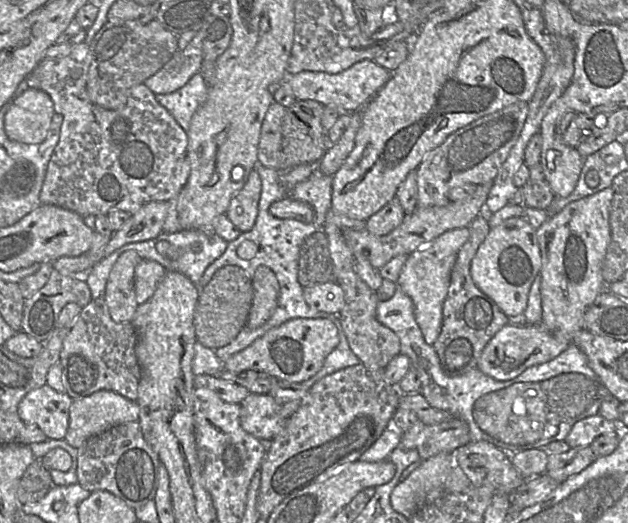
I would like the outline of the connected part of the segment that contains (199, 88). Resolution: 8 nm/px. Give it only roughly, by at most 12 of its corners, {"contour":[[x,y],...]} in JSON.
{"contour":[[197,72],[156,99],[187,132],[208,87]]}

